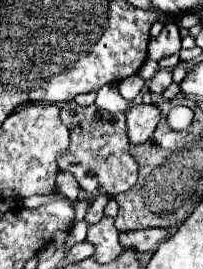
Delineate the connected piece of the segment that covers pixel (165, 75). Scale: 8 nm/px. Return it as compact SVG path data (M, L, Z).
M159 69L159 71L153 75L153 79L149 81L149 91L155 93L155 95L161 95L169 85L171 85L171 71Z

